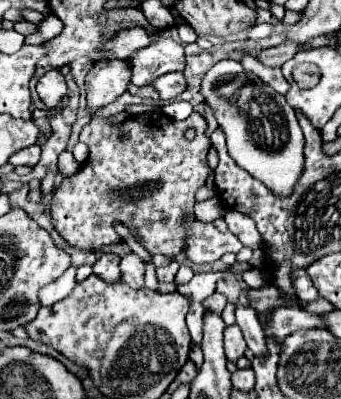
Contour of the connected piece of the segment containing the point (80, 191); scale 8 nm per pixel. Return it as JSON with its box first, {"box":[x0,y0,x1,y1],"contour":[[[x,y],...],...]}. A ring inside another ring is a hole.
{"box":[52,113,212,257],"contour":[[[154,113],[152,117],[128,117],[122,123],[110,123],[110,117],[94,117],[80,133],[80,141],[88,145],[88,159],[80,167],[80,171],[64,179],[62,185],[54,191],[52,197],[52,223],[60,235],[80,247],[80,249],[100,249],[118,241],[120,237],[110,227],[112,221],[122,221],[126,227],[136,227],[140,237],[144,239],[144,247],[150,255],[162,253],[168,257],[176,257],[186,245],[186,225],[182,225],[182,217],[192,213],[194,195],[200,187],[204,187],[212,169],[206,163],[206,153],[210,149],[210,139],[204,137],[206,121],[200,113],[192,113],[192,117],[184,121],[170,119],[164,113]],[[194,129],[194,141],[186,139],[186,131]]]}

